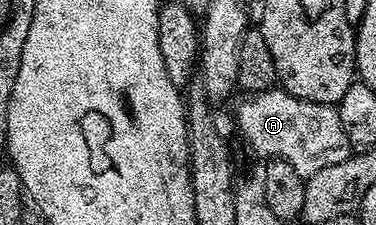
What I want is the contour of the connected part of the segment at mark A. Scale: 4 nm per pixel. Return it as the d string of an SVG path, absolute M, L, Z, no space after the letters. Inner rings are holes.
M281 88L253 93L244 100L236 112L236 124L249 148L256 155L262 156L262 159L285 160L294 167L294 170L297 170L300 176L307 178L316 174L318 170L324 170L326 166L348 160L352 154L349 139L342 129L339 111L333 105L298 99L297 96L292 96Z

